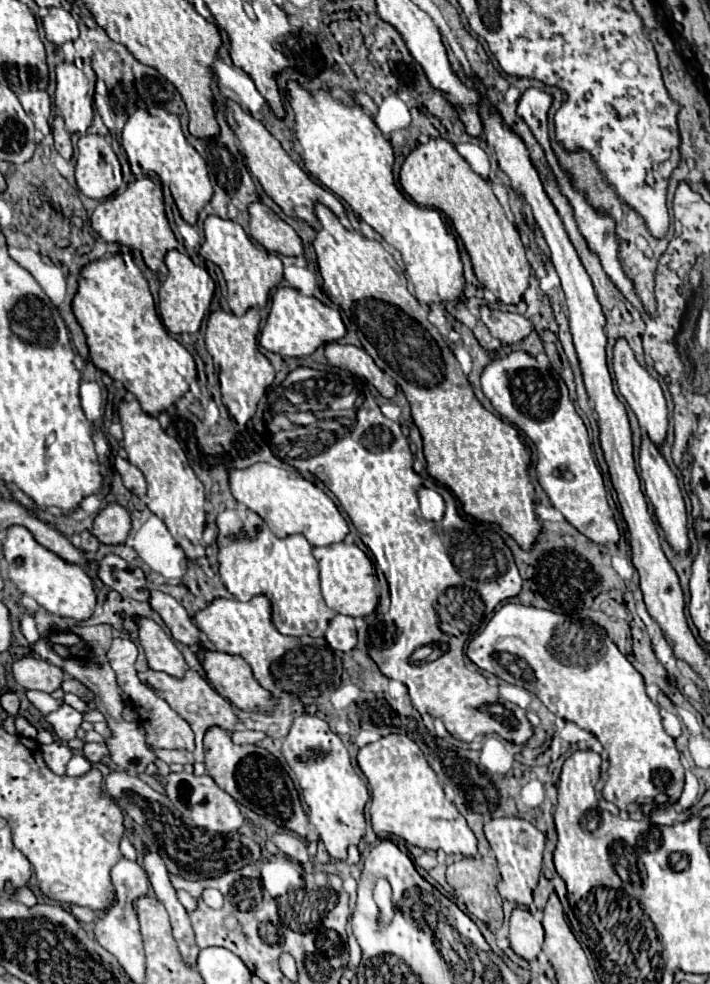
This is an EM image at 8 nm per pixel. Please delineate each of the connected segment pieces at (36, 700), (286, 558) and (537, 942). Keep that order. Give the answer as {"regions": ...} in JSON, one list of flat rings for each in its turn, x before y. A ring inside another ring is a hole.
{"regions":[[[26,691,26,697,30,699,30,703,34,703,36,709,40,709,42,713,50,713,54,711,56,707,60,707,64,701,56,701,52,699,48,693,42,693,42,691]],[[226,509,218,515,218,561,220,561,220,579,224,587,238,599,250,601,256,595,266,595,272,601,272,621,282,635,292,637,324,637,330,619,334,613,326,607,324,597,320,593,320,579,318,579,318,563,312,555,312,545,302,535,290,537,276,537,270,527,250,509]],[[514,909,512,917,510,917,510,947,512,951,526,959,526,961,534,961,542,949,542,941,544,941,544,929,542,923,524,909]]]}

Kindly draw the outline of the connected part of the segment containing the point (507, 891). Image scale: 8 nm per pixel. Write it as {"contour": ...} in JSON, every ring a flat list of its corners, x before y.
{"contour":[[518,817,492,819,484,825,486,839,498,859,498,867,502,873,502,881,498,883,498,893,502,899,514,901,518,905,532,903,532,891,538,883,540,867,542,867,542,851,544,851,544,833,540,833,532,823]]}

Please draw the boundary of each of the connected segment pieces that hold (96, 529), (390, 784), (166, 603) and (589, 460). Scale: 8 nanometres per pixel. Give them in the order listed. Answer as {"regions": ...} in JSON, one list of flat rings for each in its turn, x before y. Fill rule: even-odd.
{"regions":[[[118,503,106,505,94,517,92,535,96,535,100,543,110,543,110,545,124,543,128,533,130,533,130,515]],[[386,735,386,737,382,737,380,741,376,741,376,743,370,743,370,745,364,745,362,749,360,749,360,753,358,753,358,767,362,769,362,773,366,775,366,779,368,779,368,783,370,783,370,789,372,789,372,807,370,807,370,821,372,821,372,829,376,831,376,833,390,833,390,835,396,835,396,837,400,837,400,839,404,839,406,843,410,843,410,845,416,845,416,847,420,847,420,849,424,849,424,851,438,851,438,849,442,849,444,853,460,853,460,855,476,855,476,835,472,833,472,829,468,827,468,823,466,823,466,819,460,815,460,811,456,809,456,805,454,803,450,803,446,797,444,797,444,789,442,789,442,783,438,781,438,777,436,777,436,773,434,773,434,769,428,765,428,761,426,761,426,757,424,757,424,753,420,751,420,747,408,737,408,735]],[[150,589,150,607,162,617,162,621,168,625,172,637,184,645,194,645,194,647,202,647,202,635,198,631,198,627,192,623,192,619,188,617,186,609,170,595,158,591,158,589]],[[514,351,496,357,484,369,482,391,502,417,534,441,538,449,538,481,568,523,598,545,618,543,620,531,606,499,602,473,594,461,586,425,568,399,568,389,560,375,554,369,540,367,532,355]]]}

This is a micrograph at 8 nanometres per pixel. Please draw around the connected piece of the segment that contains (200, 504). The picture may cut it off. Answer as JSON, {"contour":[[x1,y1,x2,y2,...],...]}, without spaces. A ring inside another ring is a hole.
{"contour":[[124,401,118,407,118,417,124,429,122,447,128,453,128,461,144,473,146,483,148,483,148,491,146,491,148,509,166,523,170,535,184,549,188,559,196,561,204,557,206,555,204,553,206,543,202,541,202,531,204,531,204,521,206,521,204,485,194,475,180,443,174,437,166,435,158,419,144,413,138,401,130,401,130,403]]}

